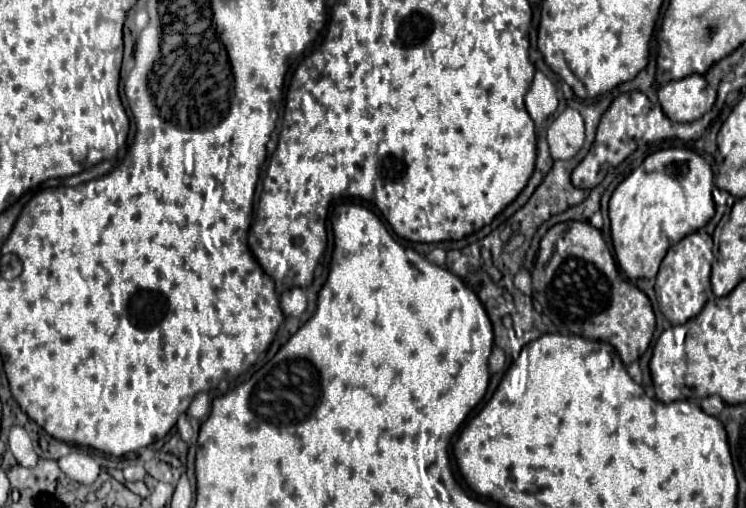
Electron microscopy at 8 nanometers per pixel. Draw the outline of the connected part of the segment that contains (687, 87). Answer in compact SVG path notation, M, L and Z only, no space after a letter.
M692 74L662 86L657 98L672 122L694 122L712 108L716 90L704 80L704 76Z

